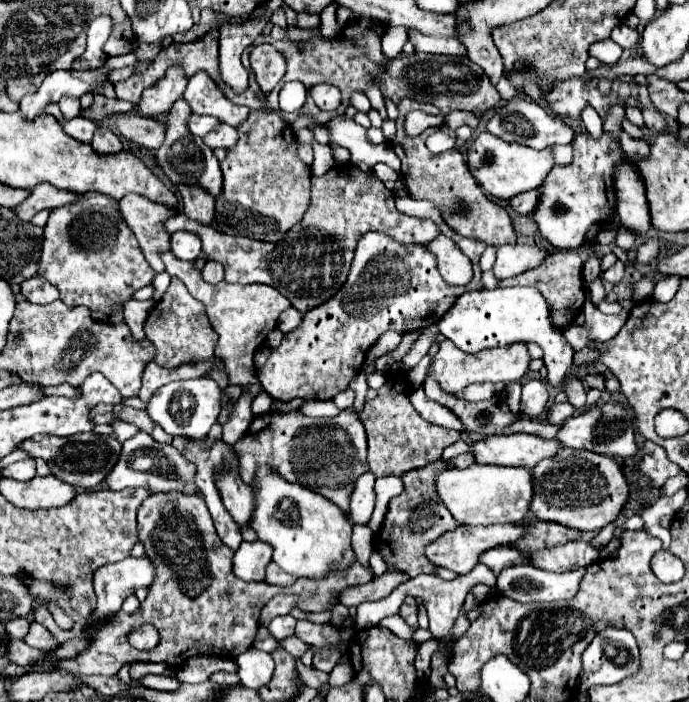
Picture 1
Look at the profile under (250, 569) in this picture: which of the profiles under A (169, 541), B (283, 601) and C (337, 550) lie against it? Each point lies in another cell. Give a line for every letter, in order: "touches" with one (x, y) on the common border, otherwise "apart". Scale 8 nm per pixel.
A: touches (240, 578)
B: apart
C: touches (269, 546)

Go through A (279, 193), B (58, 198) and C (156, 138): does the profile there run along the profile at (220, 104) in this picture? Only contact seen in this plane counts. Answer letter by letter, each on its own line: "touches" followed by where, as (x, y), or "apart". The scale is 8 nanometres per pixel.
A: touches (244, 120)
B: apart
C: apart

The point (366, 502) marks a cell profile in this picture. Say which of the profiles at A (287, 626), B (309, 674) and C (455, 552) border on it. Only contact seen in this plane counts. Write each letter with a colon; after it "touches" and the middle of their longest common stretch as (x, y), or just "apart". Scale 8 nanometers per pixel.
A: apart
B: apart
C: apart

